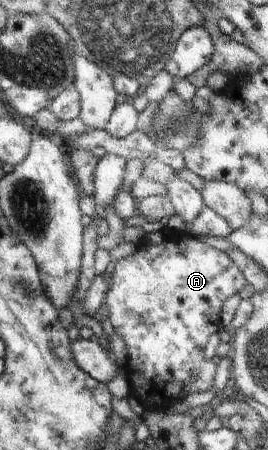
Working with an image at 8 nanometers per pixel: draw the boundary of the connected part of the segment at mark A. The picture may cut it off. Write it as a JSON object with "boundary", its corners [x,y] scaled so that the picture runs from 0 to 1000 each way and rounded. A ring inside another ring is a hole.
{"boundary":[[[612,504],[545,520],[507,544],[507,558],[444,576],[422,600],[392,664],[407,687],[399,704],[425,738],[459,751],[474,771],[478,793],[459,824],[496,860],[489,880],[526,891],[541,909],[612,916],[701,873],[765,871],[799,856],[810,811],[769,793],[765,771],[799,740],[836,731],[821,709],[832,673],[888,653],[922,627],[847,562],[705,522],[690,511]],[[713,822],[743,827],[735,840],[713,838]]]}

